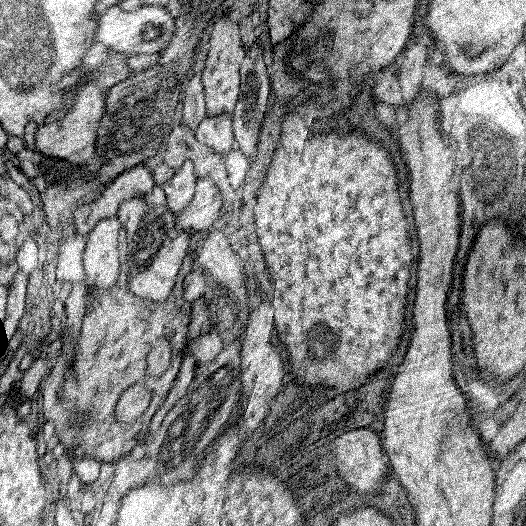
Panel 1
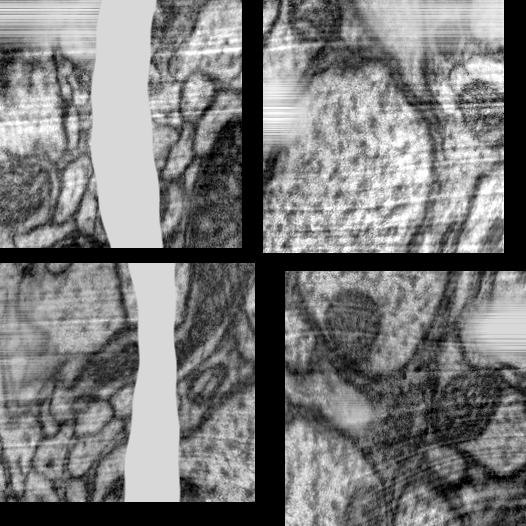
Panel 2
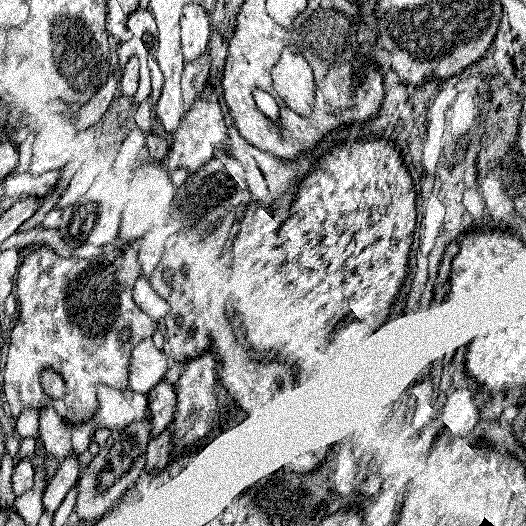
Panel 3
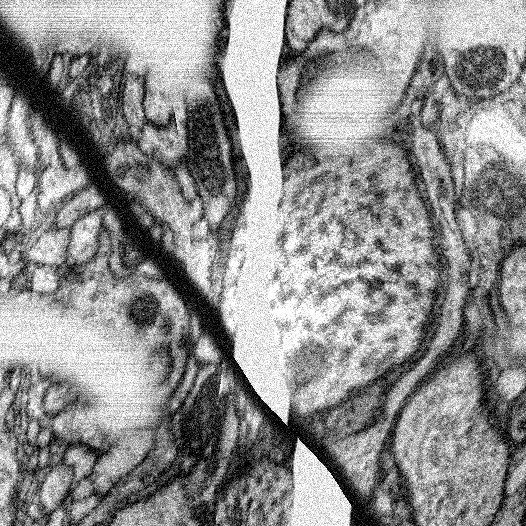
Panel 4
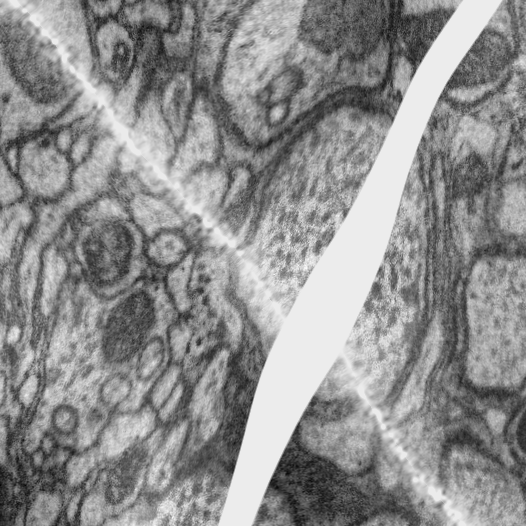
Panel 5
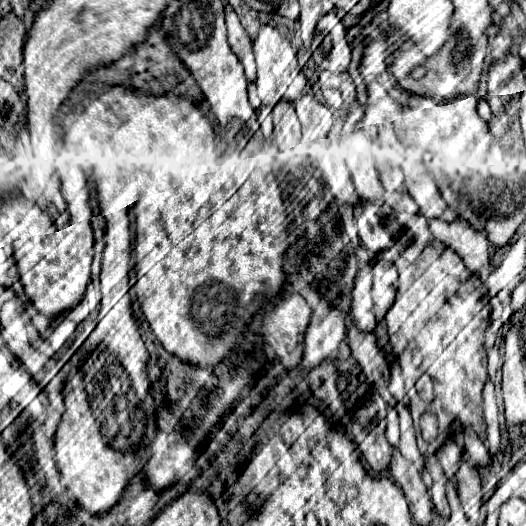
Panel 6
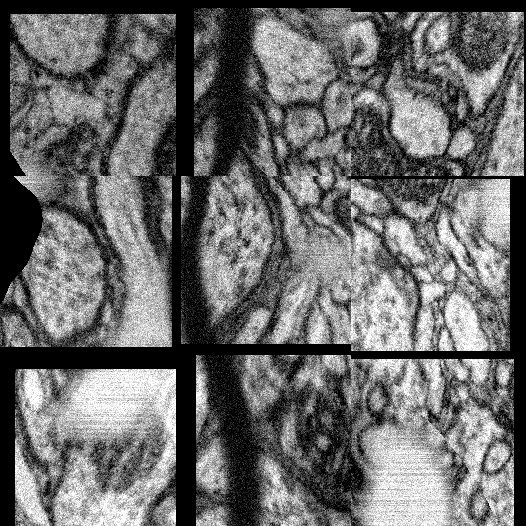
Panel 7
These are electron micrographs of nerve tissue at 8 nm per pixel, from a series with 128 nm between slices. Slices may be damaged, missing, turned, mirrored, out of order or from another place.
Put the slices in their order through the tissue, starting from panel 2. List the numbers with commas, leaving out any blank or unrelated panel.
2, 6, 7, 1, 4, 5, 3

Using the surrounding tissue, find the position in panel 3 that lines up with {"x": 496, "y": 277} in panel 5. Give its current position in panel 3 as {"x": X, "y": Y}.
{"x": 485, "y": 247}

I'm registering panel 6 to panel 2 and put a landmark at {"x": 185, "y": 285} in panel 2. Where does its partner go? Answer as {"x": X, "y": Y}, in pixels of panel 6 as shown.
{"x": 376, "y": 294}

